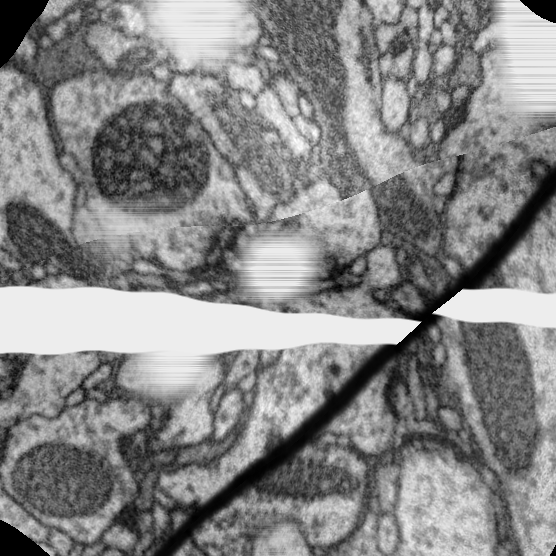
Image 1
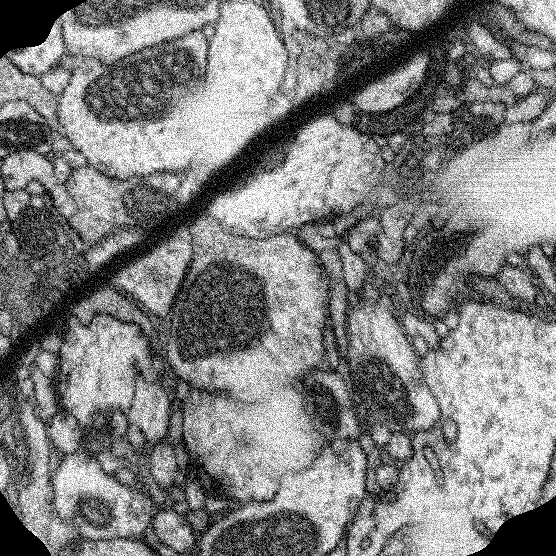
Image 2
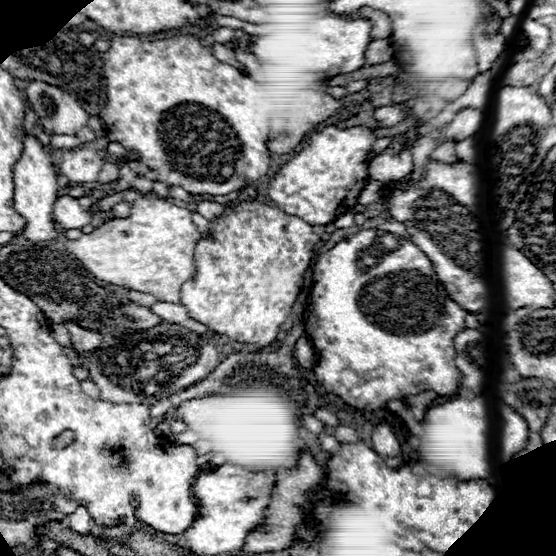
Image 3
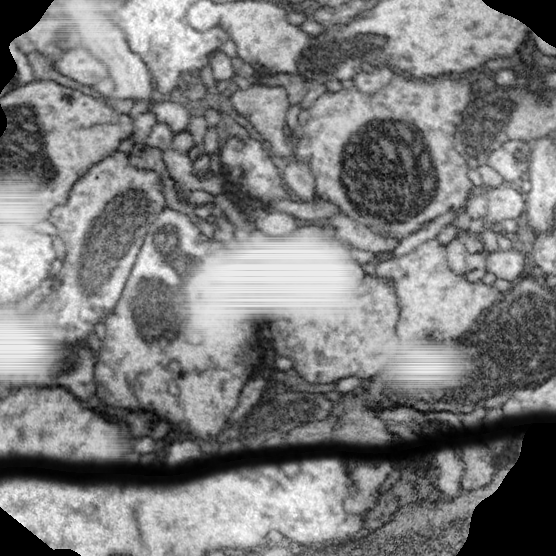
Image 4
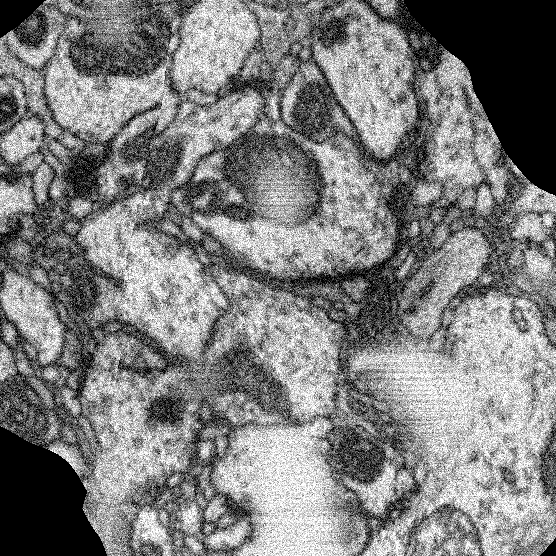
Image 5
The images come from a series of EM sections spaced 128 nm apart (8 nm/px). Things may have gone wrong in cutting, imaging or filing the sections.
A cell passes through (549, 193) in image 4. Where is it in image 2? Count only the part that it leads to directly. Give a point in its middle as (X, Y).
(259, 552)

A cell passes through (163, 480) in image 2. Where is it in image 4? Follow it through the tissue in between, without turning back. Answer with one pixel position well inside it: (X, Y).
(508, 201)

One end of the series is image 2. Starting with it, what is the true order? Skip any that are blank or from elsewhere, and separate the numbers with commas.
2, 5, 3, 4, 1

